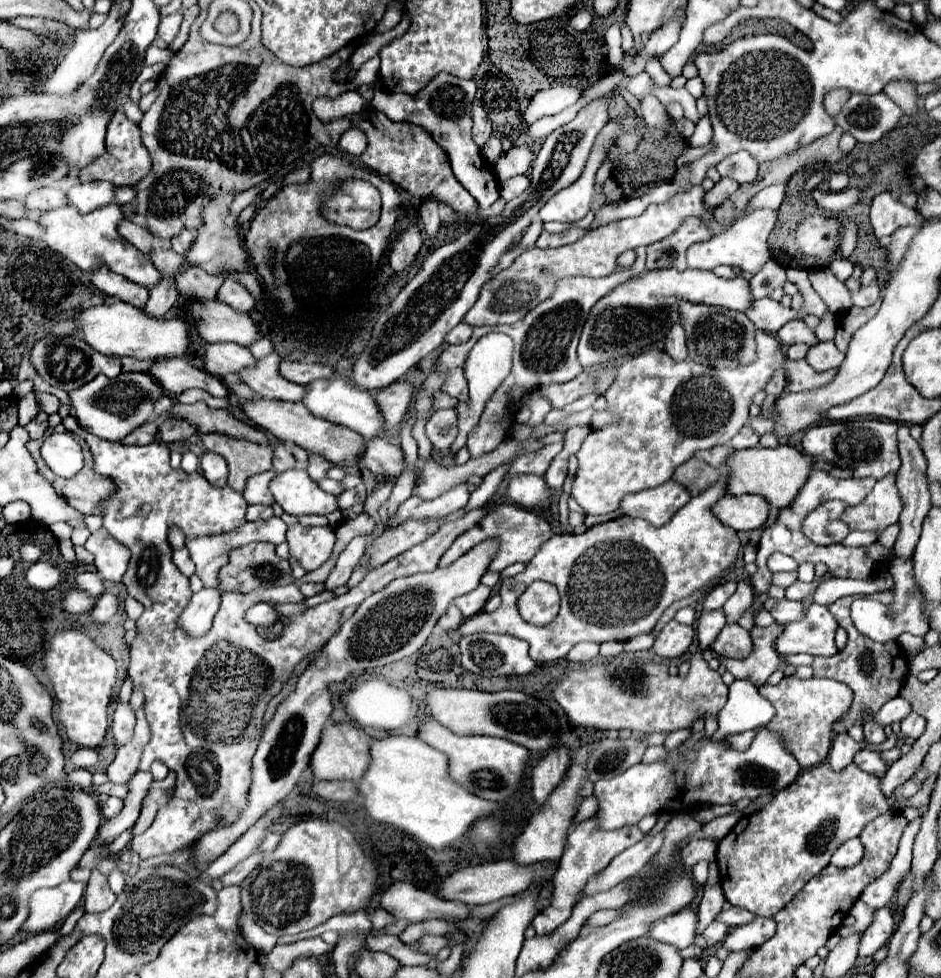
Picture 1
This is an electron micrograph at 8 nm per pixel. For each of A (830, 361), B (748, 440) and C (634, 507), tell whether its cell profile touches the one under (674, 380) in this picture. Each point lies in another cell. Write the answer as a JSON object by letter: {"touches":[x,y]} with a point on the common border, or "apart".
{"A":{"touches":[817,370]},"B":{"touches":[738,432]},"C":{"touches":[643,489]}}

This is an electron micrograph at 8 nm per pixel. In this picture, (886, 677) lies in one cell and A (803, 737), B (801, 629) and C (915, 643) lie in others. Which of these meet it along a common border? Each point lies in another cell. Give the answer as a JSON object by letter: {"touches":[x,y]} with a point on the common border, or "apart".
{"A":{"touches":[851,699]},"B":{"touches":[832,615]},"C":{"touches":[902,647]}}

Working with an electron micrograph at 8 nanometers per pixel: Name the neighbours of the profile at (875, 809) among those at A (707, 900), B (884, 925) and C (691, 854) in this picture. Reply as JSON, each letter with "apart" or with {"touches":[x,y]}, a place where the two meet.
{"A":{"touches":[723,891]},"B":"apart","C":{"touches":[716,852]}}

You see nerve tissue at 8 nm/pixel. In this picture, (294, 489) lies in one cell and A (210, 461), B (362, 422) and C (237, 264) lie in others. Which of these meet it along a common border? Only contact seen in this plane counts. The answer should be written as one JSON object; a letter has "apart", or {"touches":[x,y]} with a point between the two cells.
{"A":"apart","B":"apart","C":"apart"}

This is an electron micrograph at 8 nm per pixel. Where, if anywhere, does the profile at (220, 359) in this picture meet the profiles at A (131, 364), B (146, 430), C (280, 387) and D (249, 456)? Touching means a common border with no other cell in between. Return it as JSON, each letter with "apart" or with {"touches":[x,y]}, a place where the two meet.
{"A":"apart","B":"apart","C":{"touches":[249,368]},"D":"apart"}

